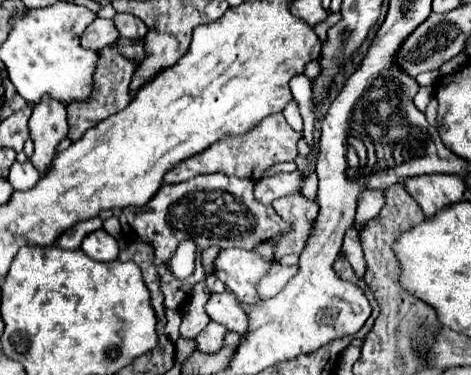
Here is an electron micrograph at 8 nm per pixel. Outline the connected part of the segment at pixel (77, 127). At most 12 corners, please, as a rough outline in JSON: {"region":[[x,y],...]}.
{"region":[[114,47],[100,51],[96,91],[68,107],[70,139],[130,103],[136,71]]}

